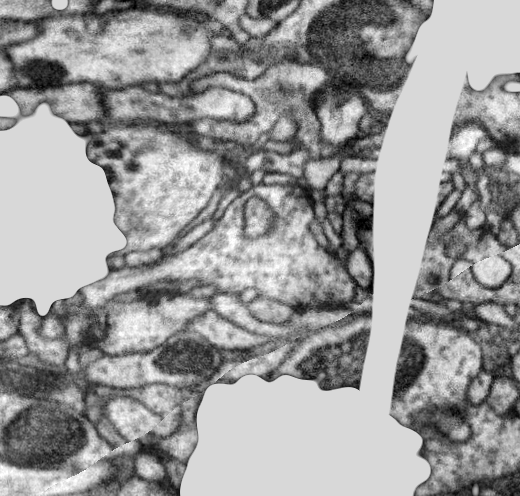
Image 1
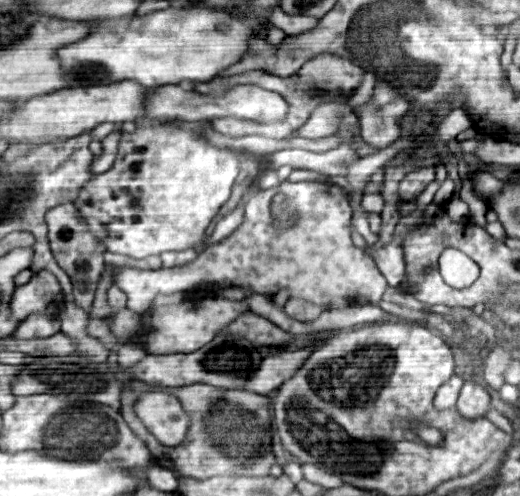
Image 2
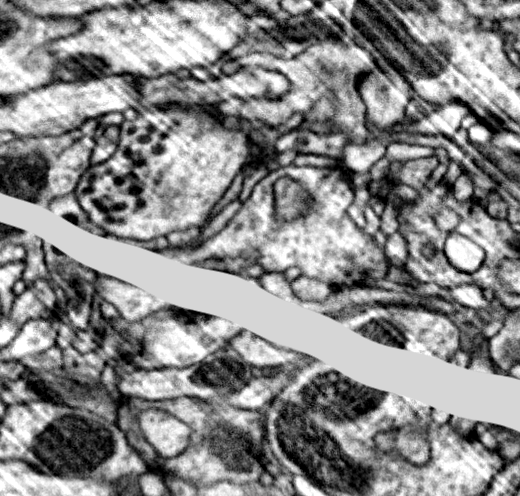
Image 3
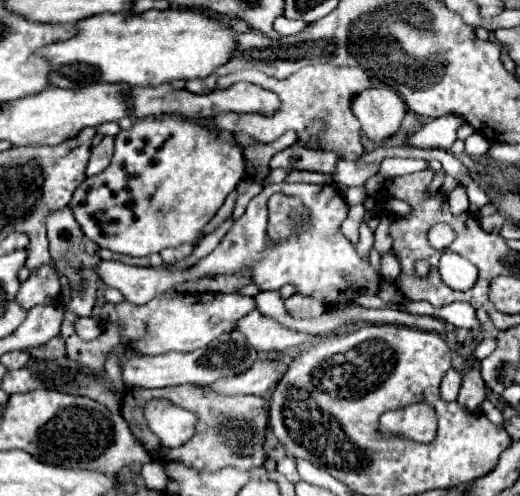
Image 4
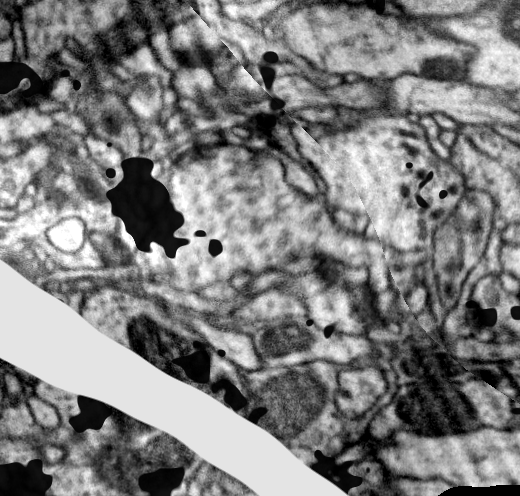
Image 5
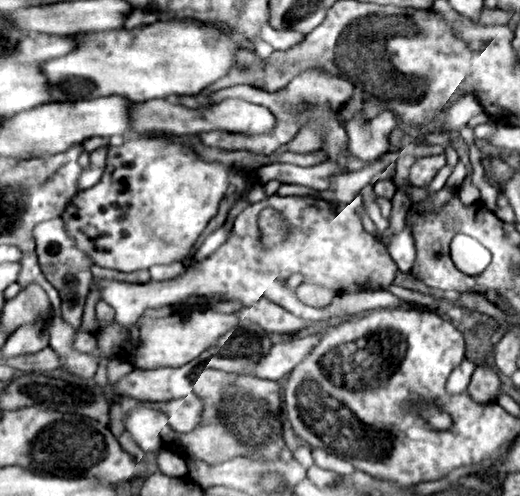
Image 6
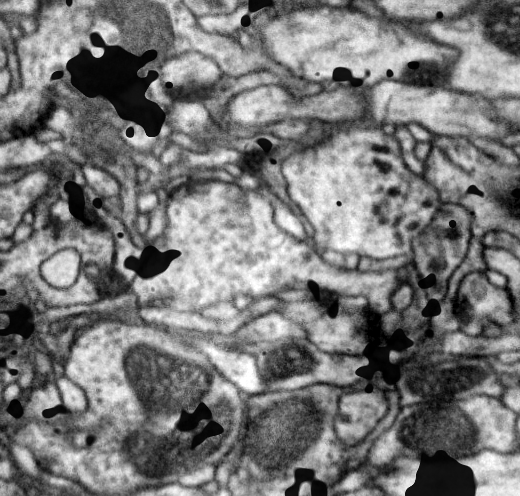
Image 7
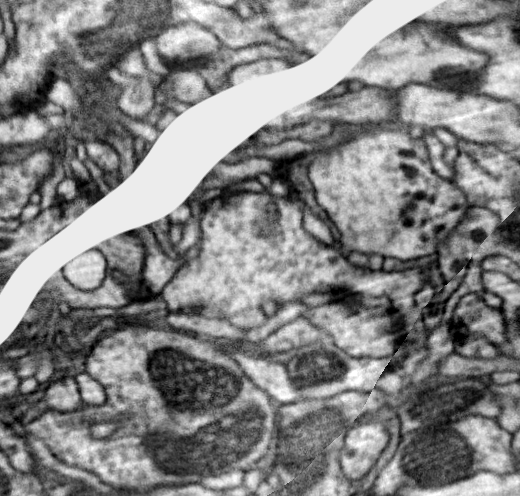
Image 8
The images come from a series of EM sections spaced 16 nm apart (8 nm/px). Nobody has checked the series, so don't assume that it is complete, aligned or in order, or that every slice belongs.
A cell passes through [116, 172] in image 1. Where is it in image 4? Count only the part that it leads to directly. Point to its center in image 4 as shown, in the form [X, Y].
[168, 178]

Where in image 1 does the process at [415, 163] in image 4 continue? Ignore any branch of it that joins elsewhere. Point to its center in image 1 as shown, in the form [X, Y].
[359, 165]

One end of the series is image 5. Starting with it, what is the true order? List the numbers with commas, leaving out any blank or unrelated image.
5, 7, 8, 2, 6, 1, 3, 4

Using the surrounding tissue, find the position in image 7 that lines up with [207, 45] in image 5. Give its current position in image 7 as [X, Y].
[201, 79]

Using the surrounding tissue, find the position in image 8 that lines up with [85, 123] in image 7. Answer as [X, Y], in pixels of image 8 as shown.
[84, 94]

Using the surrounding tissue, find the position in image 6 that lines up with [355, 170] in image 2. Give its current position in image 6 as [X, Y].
[344, 184]

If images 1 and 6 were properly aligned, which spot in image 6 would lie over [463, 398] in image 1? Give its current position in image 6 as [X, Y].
[443, 386]

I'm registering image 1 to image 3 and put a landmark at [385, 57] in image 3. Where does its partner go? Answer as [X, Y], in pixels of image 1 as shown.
[340, 75]

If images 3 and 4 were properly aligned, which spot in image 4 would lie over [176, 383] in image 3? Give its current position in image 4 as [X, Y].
[181, 369]

